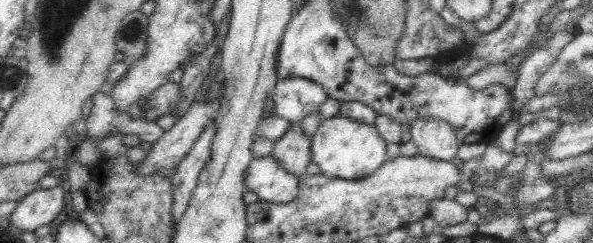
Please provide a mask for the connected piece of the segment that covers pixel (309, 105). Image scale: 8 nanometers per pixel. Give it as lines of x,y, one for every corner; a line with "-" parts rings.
302,76
280,78
272,92
272,112
270,114
299,123
326,100
326,91
321,84

